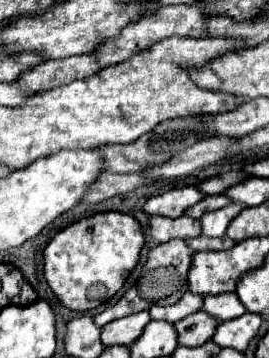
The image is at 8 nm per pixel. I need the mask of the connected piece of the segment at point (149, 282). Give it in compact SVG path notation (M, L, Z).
M170 240L170 242L158 244L148 254L148 262L144 266L146 272L138 280L138 284L132 290L128 290L114 306L110 306L110 308L102 310L100 314L96 314L94 322L102 328L104 324L108 324L108 322L112 322L116 318L124 318L128 314L148 310L154 304L158 304L158 306L172 306L174 302L178 302L188 292L188 270L192 266L192 256L194 256L194 252L190 250L190 246L184 240Z

